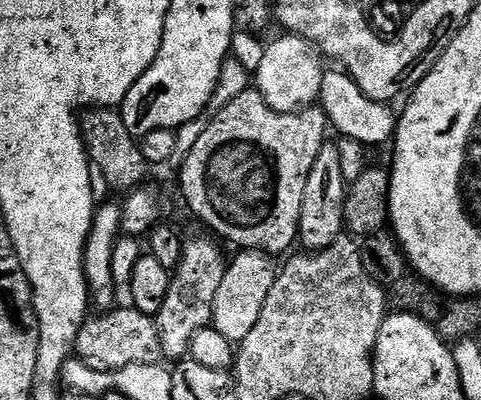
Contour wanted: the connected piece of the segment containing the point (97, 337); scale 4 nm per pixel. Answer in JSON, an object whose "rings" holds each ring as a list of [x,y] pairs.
{"rings":[[[131,307],[120,308],[96,315],[100,317],[89,316],[76,336],[75,356],[103,373],[111,373],[113,369],[127,365],[155,365],[164,357],[156,318]]]}

